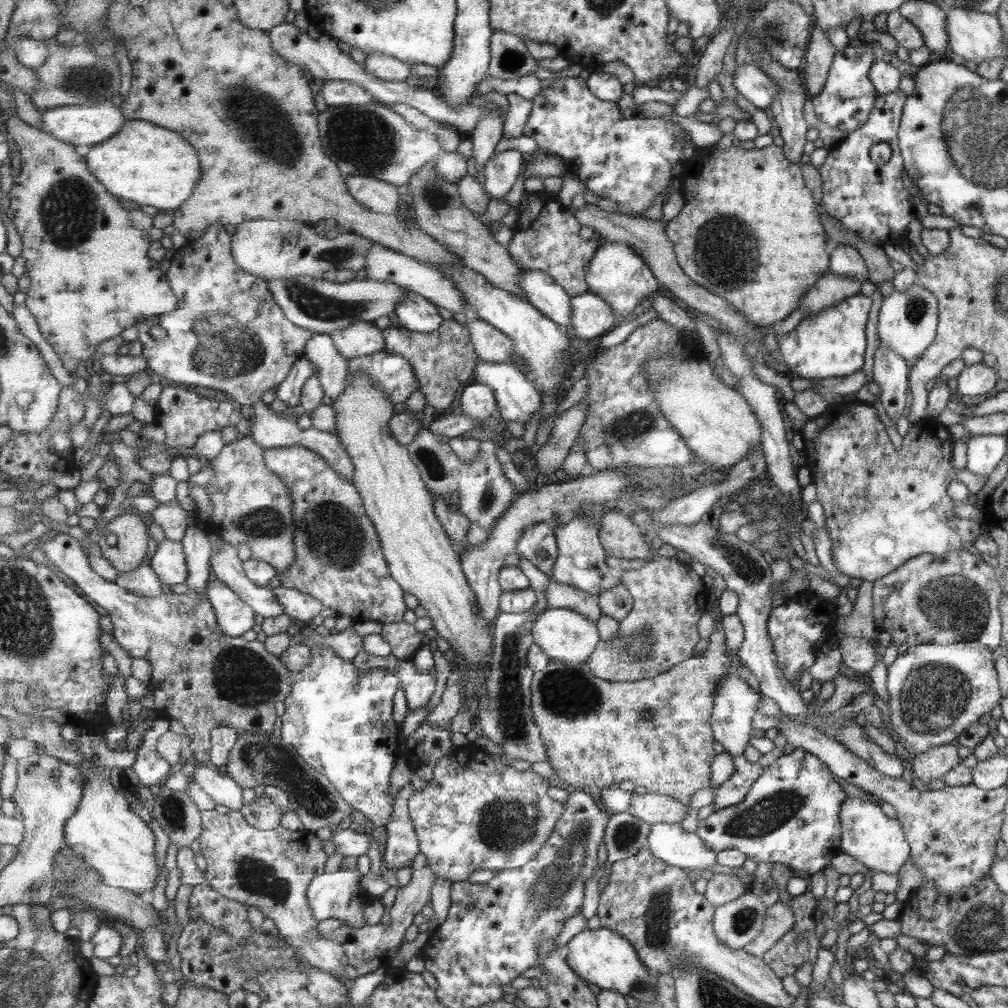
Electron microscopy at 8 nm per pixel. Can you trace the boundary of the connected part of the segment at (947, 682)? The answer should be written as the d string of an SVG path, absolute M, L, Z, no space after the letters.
M919 644L908 647L886 667L886 690L890 726L897 732L901 745L911 756L951 742L975 723L981 714L987 714L999 702L999 681L991 662L991 650L987 650L985 644Z

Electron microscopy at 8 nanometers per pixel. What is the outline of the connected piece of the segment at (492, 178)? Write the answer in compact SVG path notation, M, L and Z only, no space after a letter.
M510 149L495 154L486 164L485 190L496 199L505 198L511 188L517 184L517 178L523 172L523 154L519 150Z

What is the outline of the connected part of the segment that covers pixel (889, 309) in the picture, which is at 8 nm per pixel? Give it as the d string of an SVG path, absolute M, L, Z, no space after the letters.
M917 282L904 290L894 290L881 301L877 316L877 336L882 345L901 355L905 360L918 359L936 338L939 301L927 288Z

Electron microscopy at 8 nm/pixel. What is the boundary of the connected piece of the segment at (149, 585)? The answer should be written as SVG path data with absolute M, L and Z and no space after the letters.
M145 558L143 565L137 571L119 572L115 582L129 593L145 597L145 599L163 595L163 583L153 570L151 559Z

